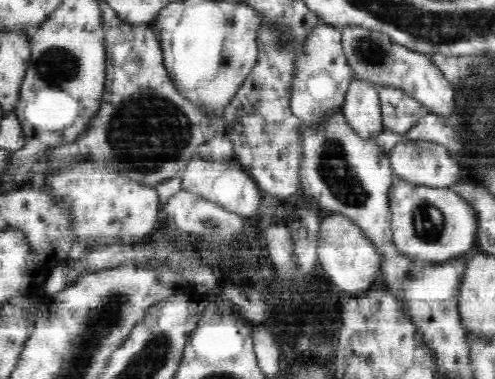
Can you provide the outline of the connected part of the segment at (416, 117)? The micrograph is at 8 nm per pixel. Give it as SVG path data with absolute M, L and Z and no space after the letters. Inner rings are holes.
M379 86L379 103L383 115L383 130L394 132L399 135L406 135L406 132L412 128L424 115L429 113L428 108L415 98L408 96L401 89L395 87Z

